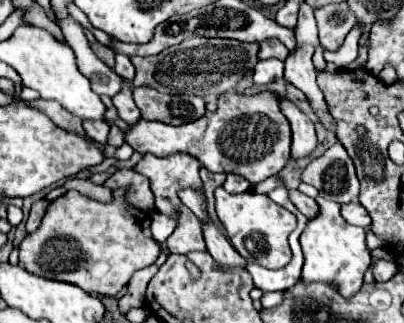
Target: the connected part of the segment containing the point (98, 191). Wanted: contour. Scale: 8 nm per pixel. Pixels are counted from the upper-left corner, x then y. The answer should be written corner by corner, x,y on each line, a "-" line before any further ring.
69,179
65,181
67,189
75,189
87,197
93,197
97,201
111,201
111,189
107,189
105,185
95,185
91,181
83,181
83,179

